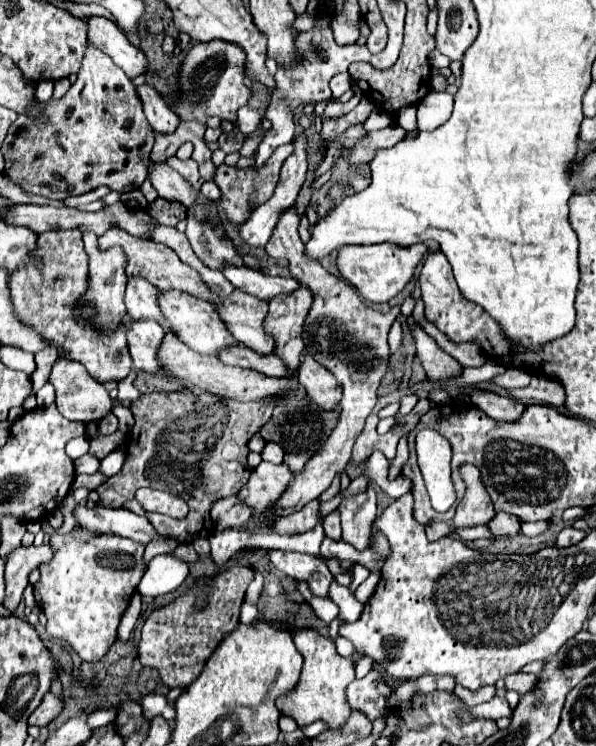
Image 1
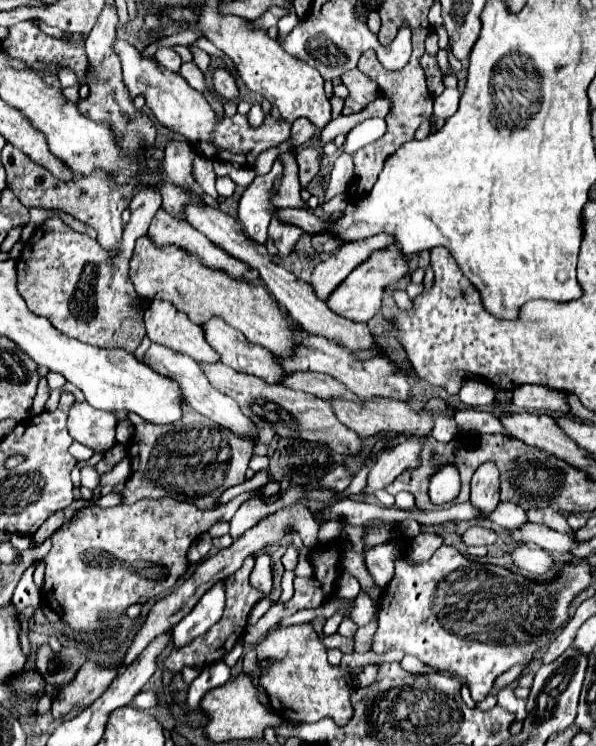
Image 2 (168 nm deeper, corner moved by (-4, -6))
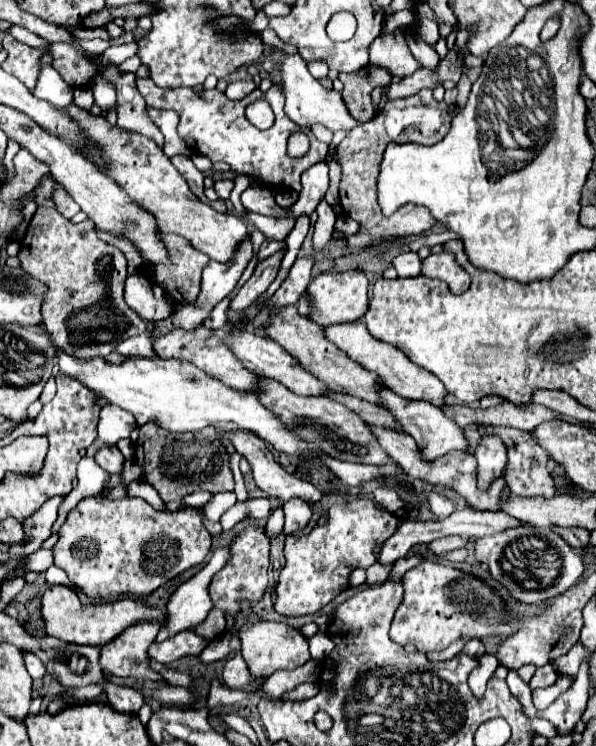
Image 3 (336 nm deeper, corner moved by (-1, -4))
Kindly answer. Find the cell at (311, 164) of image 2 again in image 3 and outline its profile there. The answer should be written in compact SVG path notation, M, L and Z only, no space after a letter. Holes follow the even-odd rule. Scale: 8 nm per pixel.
M137 79L137 89L139 93L145 97L145 103L153 109L173 109L179 113L181 121L177 127L179 137L189 145L189 149L193 153L201 153L207 155L211 161L223 161L231 165L231 171L235 173L243 173L255 179L263 179L263 183L267 185L281 185L281 187L289 187L293 191L301 191L301 175L303 171L307 171L311 165L319 163L325 159L329 145L317 141L313 137L313 133L309 131L309 127L301 127L297 123L293 123L285 113L283 113L283 95L281 95L281 85L273 83L273 87L263 93L259 89L255 89L251 95L247 95L245 99L239 101L231 101L225 97L225 93L219 93L217 89L211 91L193 91L189 87L157 87L151 79ZM265 99L269 101L273 113L275 113L275 123L271 129L261 131L255 125L251 125L245 117L245 109L247 105ZM293 133L305 133L311 141L309 151L303 157L289 157L287 155L287 141Z

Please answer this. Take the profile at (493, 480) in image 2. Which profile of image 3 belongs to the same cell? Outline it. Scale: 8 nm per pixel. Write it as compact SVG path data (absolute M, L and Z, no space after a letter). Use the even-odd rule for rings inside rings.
M483 437L475 449L475 459L479 487L485 489L489 483L493 483L493 479L499 479L503 475L503 469L507 465L507 449L499 437Z

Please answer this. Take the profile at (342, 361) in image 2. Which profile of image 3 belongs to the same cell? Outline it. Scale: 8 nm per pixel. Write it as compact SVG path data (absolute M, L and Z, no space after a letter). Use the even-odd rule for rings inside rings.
M379 387L379 405L387 407L395 419L400 423L405 432L417 441L417 447L421 451L421 455L425 455L425 459L437 459L449 451L467 451L467 441L463 437L463 429L449 417L445 417L441 413L439 407L433 407L431 403L425 401L409 401L409 399L401 399L399 395L393 395L393 391L389 391L387 387Z

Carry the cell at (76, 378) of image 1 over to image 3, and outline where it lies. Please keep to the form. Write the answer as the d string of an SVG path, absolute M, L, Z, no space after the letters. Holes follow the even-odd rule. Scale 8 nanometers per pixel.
M101 447L97 449L95 453L95 463L99 467L103 467L107 473L115 475L115 473L121 473L121 467L123 467L123 453L117 449L117 447Z

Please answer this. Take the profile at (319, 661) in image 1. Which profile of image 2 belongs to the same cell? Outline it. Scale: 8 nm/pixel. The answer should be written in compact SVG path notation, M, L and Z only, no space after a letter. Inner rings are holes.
M292 625L270 631L266 639L256 645L256 655L262 663L260 685L268 693L276 715L292 723L314 723L320 717L332 717L336 725L350 721L350 693L354 689L350 673L326 661L326 649L312 625Z

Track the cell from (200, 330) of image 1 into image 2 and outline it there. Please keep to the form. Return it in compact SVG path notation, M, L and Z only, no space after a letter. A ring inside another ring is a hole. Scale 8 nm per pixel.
M218 317L204 323L206 341L220 353L228 367L262 377L268 383L280 383L288 375L278 359L262 345L250 343L238 329L224 325Z

